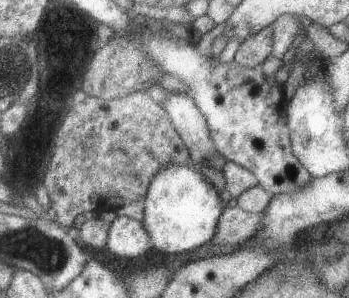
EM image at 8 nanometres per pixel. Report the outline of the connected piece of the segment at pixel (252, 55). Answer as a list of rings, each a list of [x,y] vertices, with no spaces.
[[[266,26],[260,33],[243,40],[237,62],[250,69],[259,68],[273,54],[274,44],[274,26]]]

